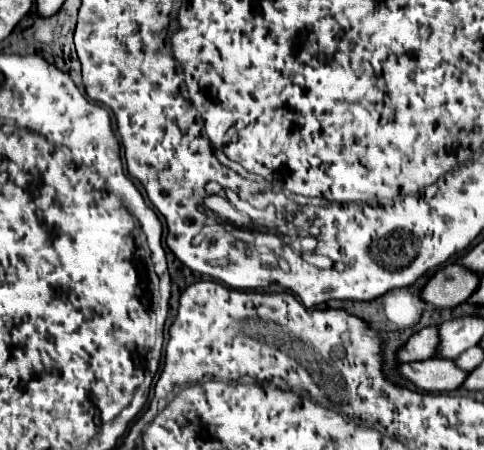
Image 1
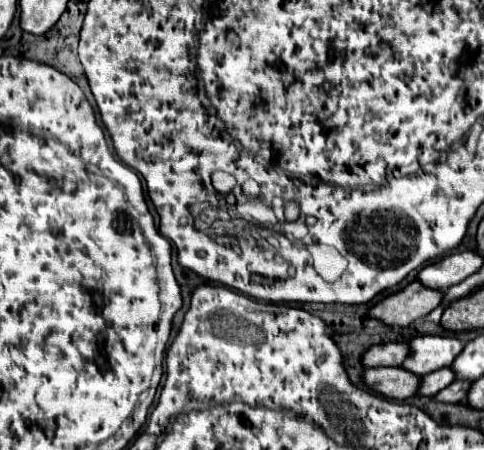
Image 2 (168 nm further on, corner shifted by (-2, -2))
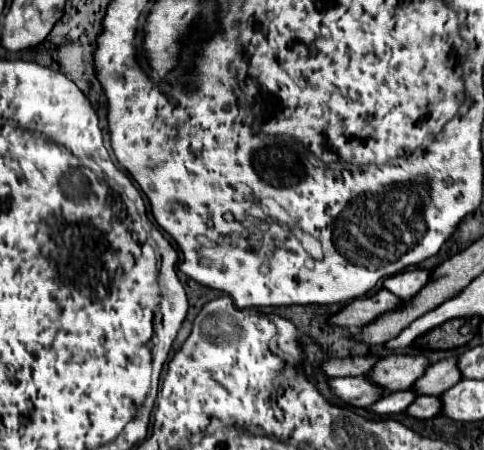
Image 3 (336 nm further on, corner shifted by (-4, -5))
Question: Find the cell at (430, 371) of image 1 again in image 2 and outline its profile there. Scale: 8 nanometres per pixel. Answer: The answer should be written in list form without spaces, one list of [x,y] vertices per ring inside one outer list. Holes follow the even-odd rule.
[[[368,368],[364,370],[362,380],[368,388],[392,400],[412,398],[420,384],[420,378],[416,374],[402,368]]]

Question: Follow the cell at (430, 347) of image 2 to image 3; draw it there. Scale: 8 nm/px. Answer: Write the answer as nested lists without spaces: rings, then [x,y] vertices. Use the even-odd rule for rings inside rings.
[[[392,353],[374,365],[374,371],[368,375],[374,383],[386,387],[386,391],[410,389],[420,375],[430,367],[430,359],[424,355],[402,355]]]

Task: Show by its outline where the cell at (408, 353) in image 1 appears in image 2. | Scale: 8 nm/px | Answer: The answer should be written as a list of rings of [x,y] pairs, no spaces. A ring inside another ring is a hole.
[[[390,342],[370,346],[362,356],[364,368],[378,368],[378,366],[400,366],[402,360],[408,356],[408,344]]]

